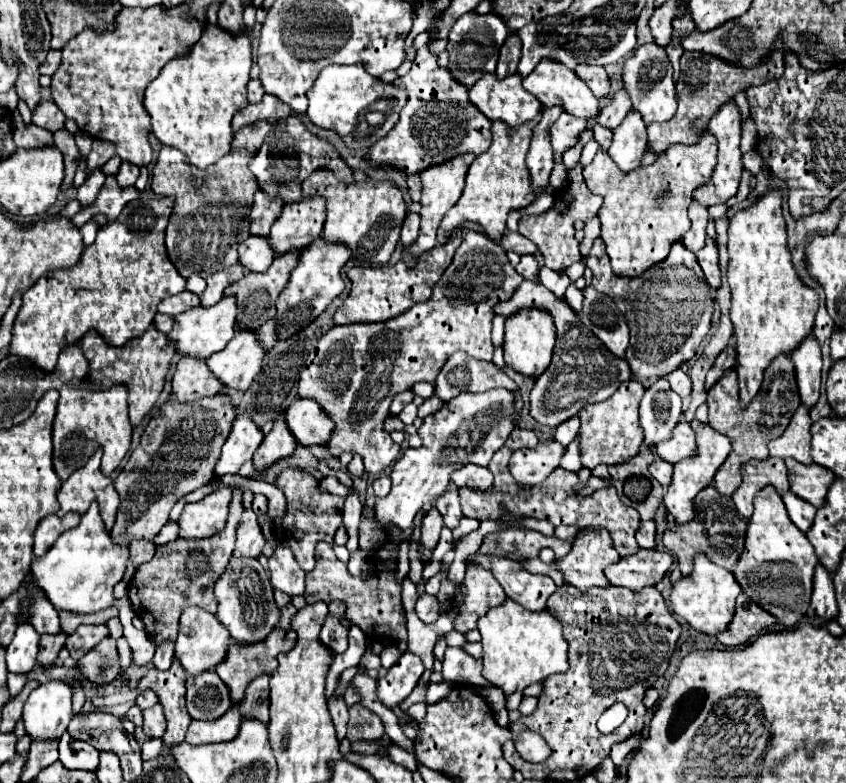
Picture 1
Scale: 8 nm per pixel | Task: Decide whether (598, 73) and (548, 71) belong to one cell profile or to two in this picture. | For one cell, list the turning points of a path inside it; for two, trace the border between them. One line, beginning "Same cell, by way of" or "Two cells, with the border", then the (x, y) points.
Two cells, with the border (575, 71), (575, 73), (578, 75), (578, 78), (581, 78), (588, 85), (588, 88), (590, 88), (591, 93), (594, 94), (594, 96), (599, 100)

